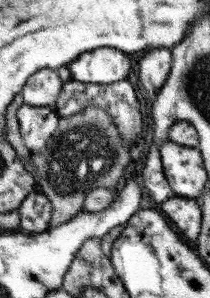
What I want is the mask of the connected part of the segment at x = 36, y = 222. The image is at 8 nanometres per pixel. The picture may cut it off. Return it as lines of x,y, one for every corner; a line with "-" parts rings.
35,189
25,194
17,211
19,211
18,231
33,234
47,230
53,208
47,197

